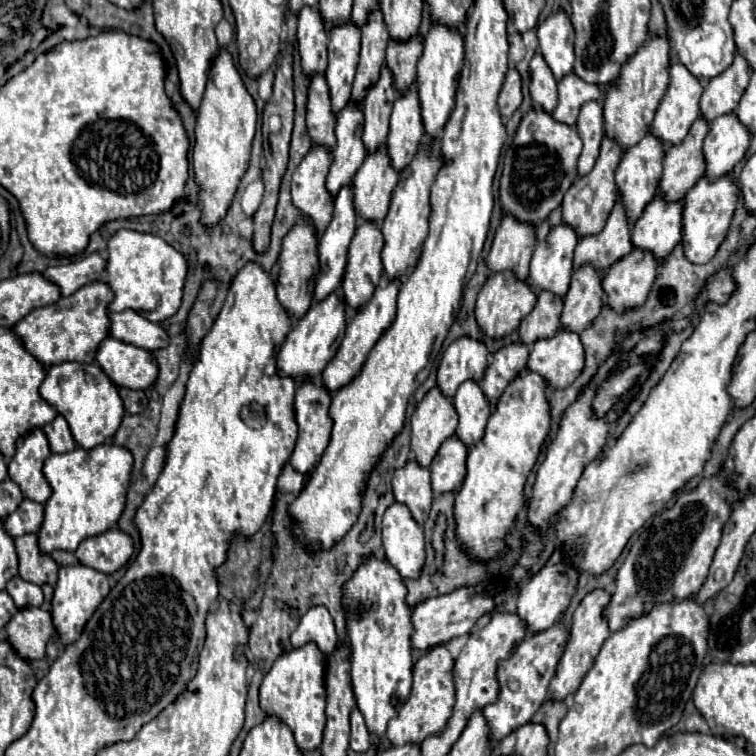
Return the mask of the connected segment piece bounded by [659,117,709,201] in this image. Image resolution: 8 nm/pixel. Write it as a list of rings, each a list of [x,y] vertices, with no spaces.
[[[699,117],[679,145],[671,145],[663,159],[663,175],[659,191],[665,199],[677,201],[705,175],[703,139],[709,131],[709,121]]]

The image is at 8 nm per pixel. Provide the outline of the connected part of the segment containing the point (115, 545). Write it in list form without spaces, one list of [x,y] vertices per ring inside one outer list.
[[[109,529],[101,535],[87,537],[75,551],[75,557],[81,565],[93,567],[105,575],[111,575],[121,569],[131,555],[133,541],[121,529]]]

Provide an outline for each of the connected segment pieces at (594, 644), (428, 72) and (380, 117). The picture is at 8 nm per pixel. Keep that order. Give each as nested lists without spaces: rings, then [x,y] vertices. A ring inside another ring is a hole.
[[[595,589],[595,591],[587,593],[585,599],[581,601],[581,605],[575,609],[573,623],[571,623],[571,635],[569,635],[565,653],[563,653],[563,657],[559,661],[555,677],[551,679],[551,697],[553,699],[565,699],[567,695],[575,693],[577,687],[581,685],[581,679],[585,677],[585,673],[593,667],[601,645],[611,635],[611,629],[607,625],[605,615],[603,615],[603,611],[609,605],[609,601],[611,601],[611,595],[605,589]]]
[[[431,25],[431,31],[425,39],[423,55],[417,65],[417,95],[421,103],[421,117],[423,117],[423,129],[429,139],[437,141],[453,107],[455,107],[455,91],[457,91],[457,81],[461,75],[463,67],[463,39],[459,31],[441,27],[441,25]]]
[[[383,67],[379,81],[367,91],[367,97],[363,103],[363,115],[365,115],[363,143],[369,153],[375,153],[387,141],[389,117],[391,117],[393,101],[397,99],[391,77],[393,75],[389,75],[389,69]]]

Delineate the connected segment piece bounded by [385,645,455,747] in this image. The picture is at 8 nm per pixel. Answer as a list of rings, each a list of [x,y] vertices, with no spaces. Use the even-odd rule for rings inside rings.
[[[435,645],[413,665],[413,687],[407,701],[397,701],[395,711],[397,715],[387,725],[387,739],[391,745],[405,745],[405,743],[423,743],[425,737],[435,735],[445,727],[449,721],[453,703],[455,703],[455,681],[453,681],[453,665],[455,659],[447,651],[445,645]]]

